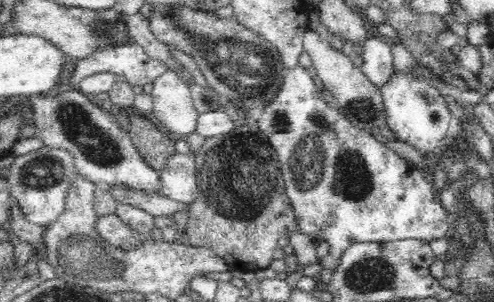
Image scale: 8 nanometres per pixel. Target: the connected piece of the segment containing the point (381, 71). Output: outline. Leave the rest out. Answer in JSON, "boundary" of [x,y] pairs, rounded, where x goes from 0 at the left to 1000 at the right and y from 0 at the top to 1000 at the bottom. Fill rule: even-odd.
{"boundary":[[[761,113],[751,126],[741,126],[733,146],[735,205],[729,228],[753,275],[771,291],[800,235],[789,136]]]}

